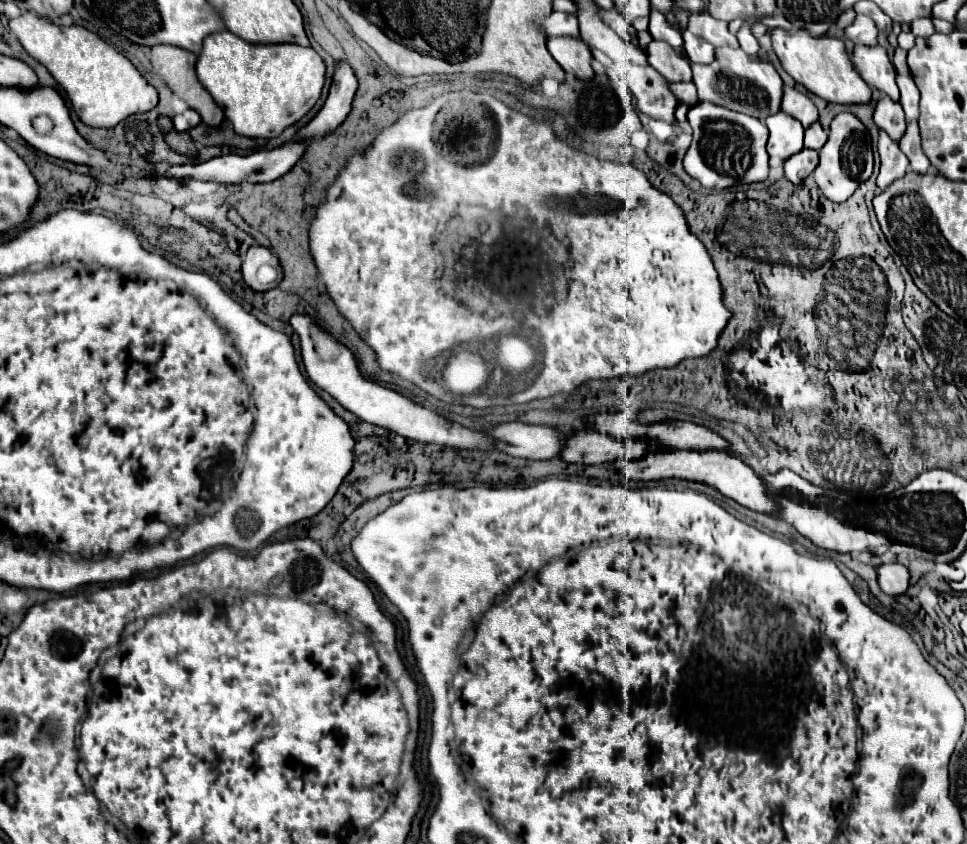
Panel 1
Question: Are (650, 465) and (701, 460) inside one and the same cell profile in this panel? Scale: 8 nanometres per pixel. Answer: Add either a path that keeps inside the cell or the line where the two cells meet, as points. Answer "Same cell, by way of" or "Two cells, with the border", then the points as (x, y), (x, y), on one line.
Same cell, by way of (675, 460)

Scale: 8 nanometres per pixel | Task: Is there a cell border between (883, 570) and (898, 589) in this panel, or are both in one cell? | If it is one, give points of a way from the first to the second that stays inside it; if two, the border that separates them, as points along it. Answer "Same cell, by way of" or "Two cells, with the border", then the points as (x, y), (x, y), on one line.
Same cell, by way of (893, 580)

